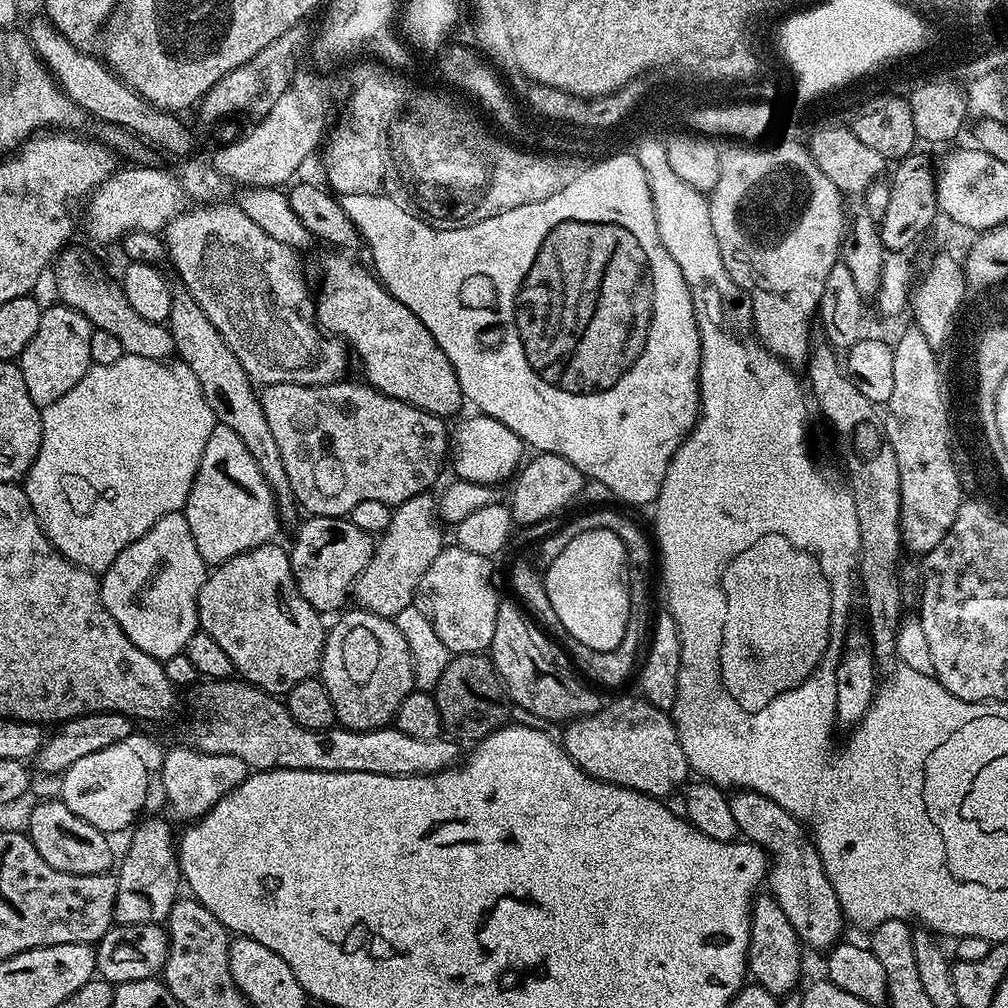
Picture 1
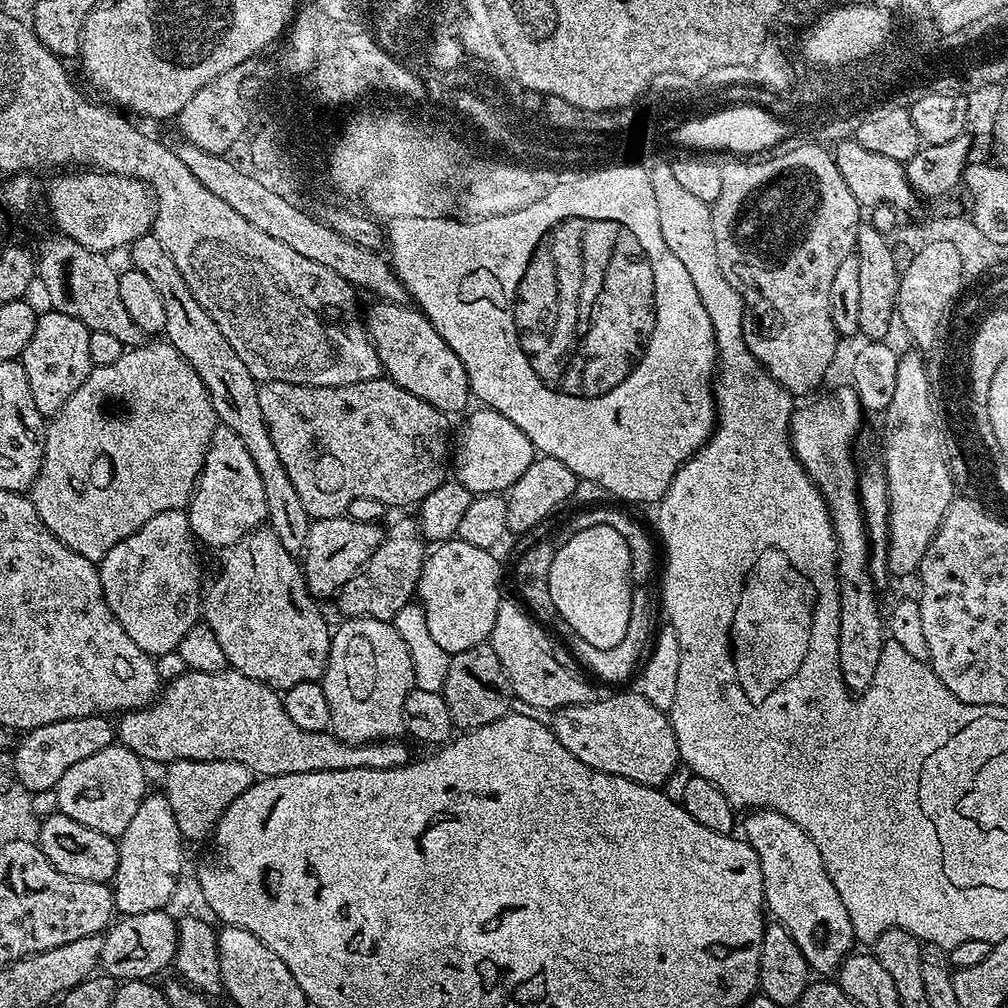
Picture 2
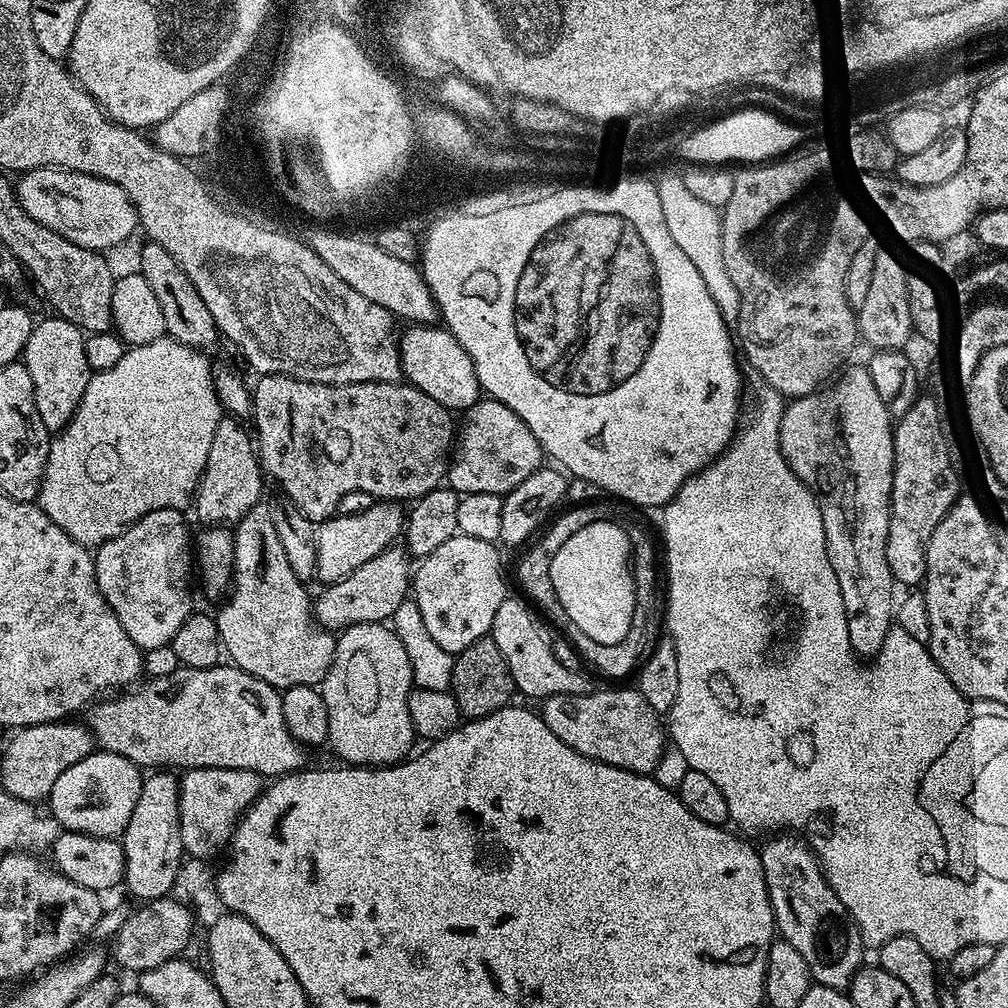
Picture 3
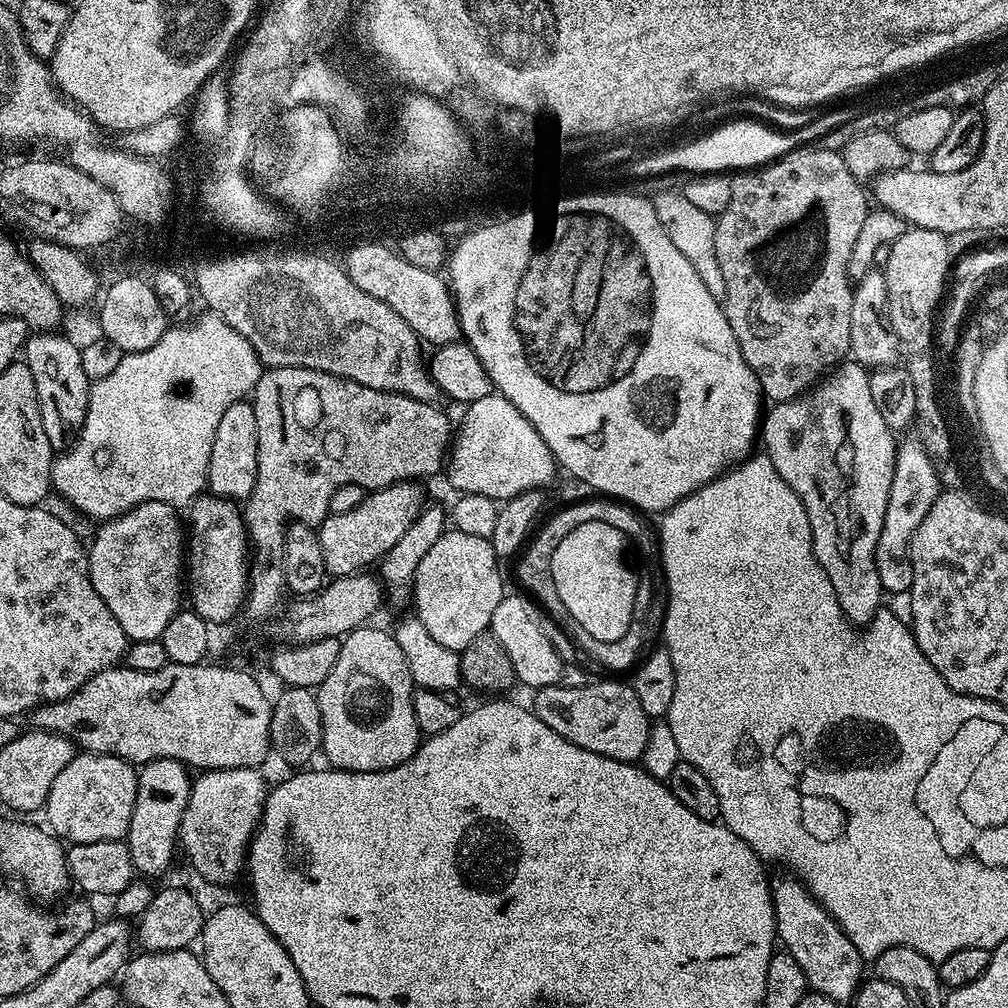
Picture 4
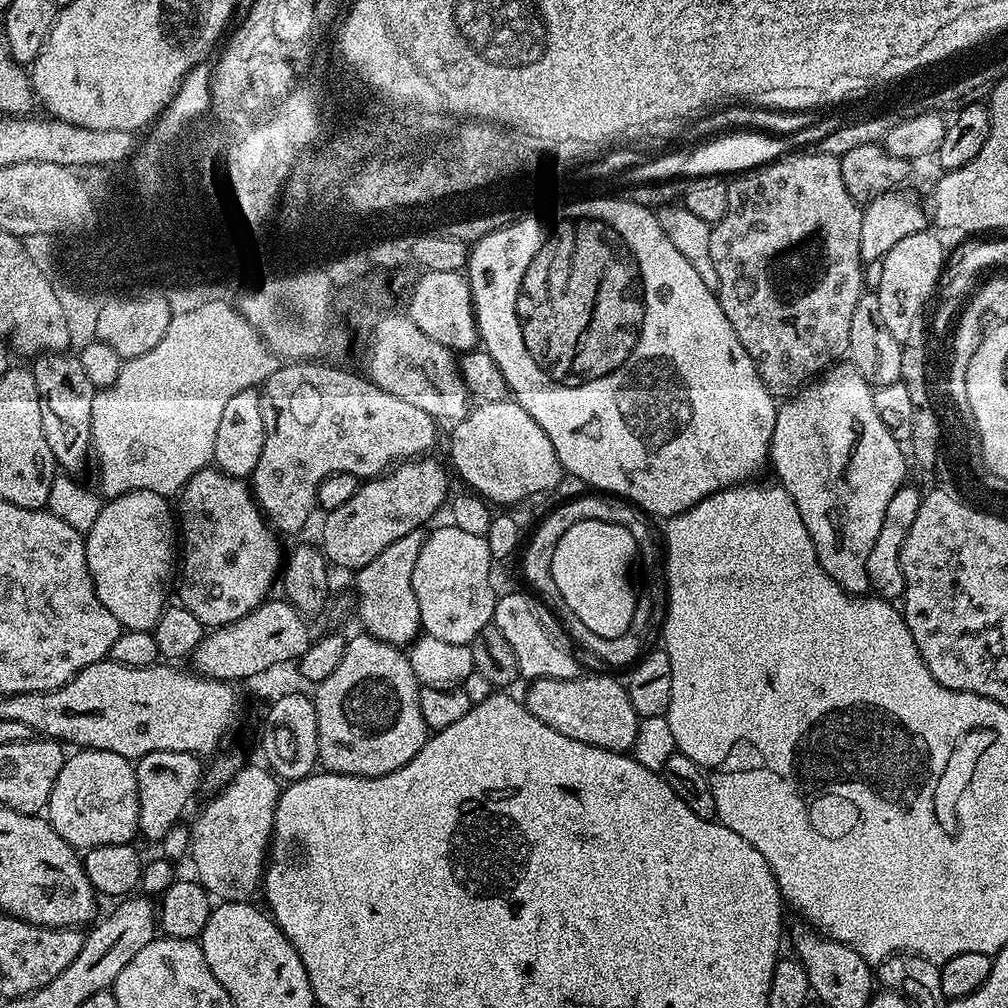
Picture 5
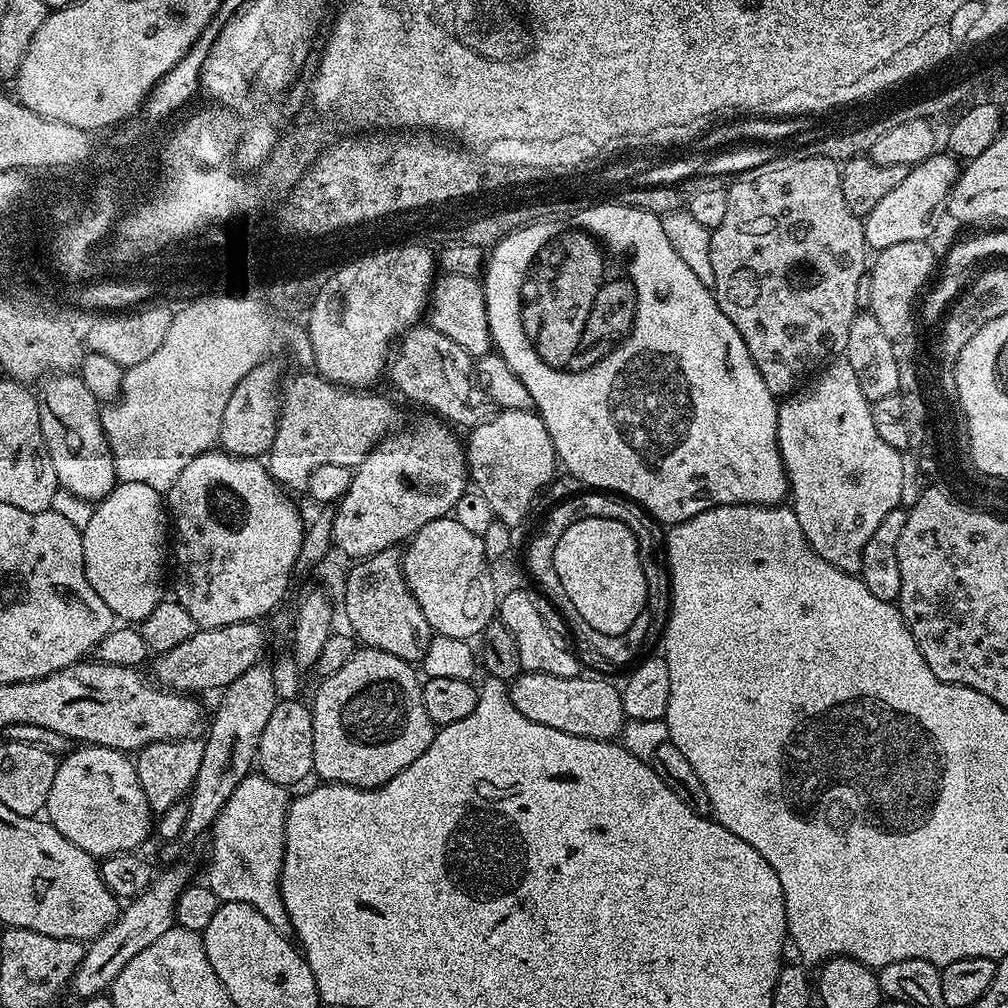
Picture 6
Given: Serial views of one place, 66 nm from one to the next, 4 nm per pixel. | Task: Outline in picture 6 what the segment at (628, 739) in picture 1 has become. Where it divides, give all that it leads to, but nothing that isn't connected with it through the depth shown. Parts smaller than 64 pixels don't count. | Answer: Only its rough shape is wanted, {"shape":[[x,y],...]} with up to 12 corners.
{"shape":[[521,671],[510,702],[580,738],[624,731],[621,689],[587,674]]}

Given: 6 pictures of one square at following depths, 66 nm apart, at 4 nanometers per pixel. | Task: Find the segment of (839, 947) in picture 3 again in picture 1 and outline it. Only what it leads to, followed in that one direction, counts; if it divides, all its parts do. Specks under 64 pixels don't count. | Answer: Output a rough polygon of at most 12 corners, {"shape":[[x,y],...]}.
{"shape":[[736,790],[739,835],[801,945],[831,949],[846,917],[805,825]]}

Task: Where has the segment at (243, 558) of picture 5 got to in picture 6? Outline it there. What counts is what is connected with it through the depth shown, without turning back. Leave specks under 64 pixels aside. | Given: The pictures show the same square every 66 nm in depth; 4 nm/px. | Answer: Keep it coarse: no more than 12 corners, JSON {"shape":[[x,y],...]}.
{"shape":[[198,454],[168,487],[174,598],[260,622],[306,520],[259,459]]}

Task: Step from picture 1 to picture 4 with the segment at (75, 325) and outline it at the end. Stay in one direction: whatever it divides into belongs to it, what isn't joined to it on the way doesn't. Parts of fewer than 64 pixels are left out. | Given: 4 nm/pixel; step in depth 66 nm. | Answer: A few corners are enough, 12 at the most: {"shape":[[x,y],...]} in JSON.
{"shape":[[56,330],[29,335],[42,430],[63,449],[84,423],[90,378]]}

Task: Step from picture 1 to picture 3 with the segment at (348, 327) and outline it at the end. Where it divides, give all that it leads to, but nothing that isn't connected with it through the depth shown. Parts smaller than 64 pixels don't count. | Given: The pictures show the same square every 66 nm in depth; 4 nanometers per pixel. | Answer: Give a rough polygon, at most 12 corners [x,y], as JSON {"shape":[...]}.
{"shape":[[443,326],[398,336],[407,383],[453,414],[482,399],[466,350]]}

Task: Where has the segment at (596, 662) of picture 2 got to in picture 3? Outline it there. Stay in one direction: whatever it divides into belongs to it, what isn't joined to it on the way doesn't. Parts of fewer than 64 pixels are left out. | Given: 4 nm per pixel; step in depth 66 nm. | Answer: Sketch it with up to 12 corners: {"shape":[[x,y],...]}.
{"shape":[[596,508],[561,511],[519,553],[516,580],[529,601],[589,665],[596,648],[568,622],[550,582],[562,542],[601,519]]}

